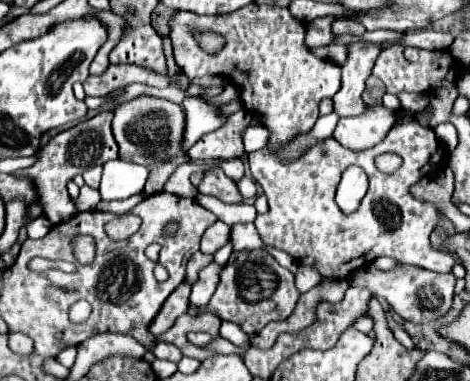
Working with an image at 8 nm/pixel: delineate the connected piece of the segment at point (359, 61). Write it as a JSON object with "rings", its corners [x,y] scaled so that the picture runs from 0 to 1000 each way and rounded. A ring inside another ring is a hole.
{"rings":[[[755,113],[738,118],[743,150],[730,181],[730,218],[721,244],[709,255],[709,281],[721,307],[755,307],[777,297],[781,276],[772,265],[777,207],[789,197],[789,176],[806,144],[806,123],[798,113]]]}

